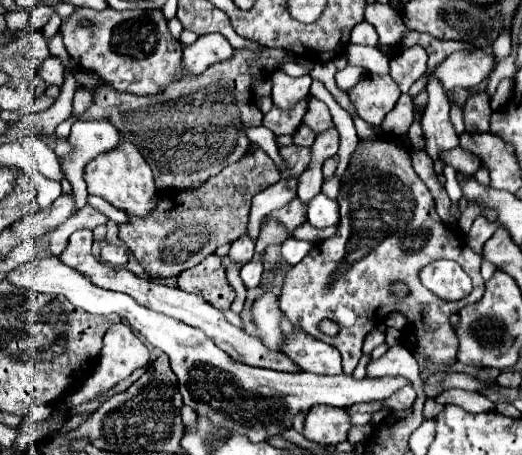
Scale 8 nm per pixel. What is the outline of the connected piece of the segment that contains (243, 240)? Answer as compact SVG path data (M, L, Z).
M249 234L237 238L229 250L229 256L235 262L249 262L253 258L253 254L255 254L255 240Z

